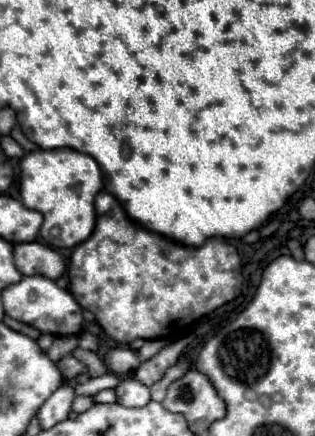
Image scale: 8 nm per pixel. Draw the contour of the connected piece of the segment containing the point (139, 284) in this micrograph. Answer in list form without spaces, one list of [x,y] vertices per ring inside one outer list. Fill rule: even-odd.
[[[100,192],[96,196],[96,214],[98,220],[92,236],[86,242],[78,244],[72,252],[68,278],[70,292],[74,294],[78,304],[94,314],[96,322],[112,340],[130,344],[136,338],[170,338],[176,328],[196,322],[204,314],[220,308],[240,294],[240,256],[232,244],[226,244],[220,238],[212,238],[204,246],[192,248],[190,256],[190,248],[184,248],[182,244],[176,244],[156,232],[148,232],[146,228],[140,228],[140,224],[132,222],[120,202],[108,192]]]

